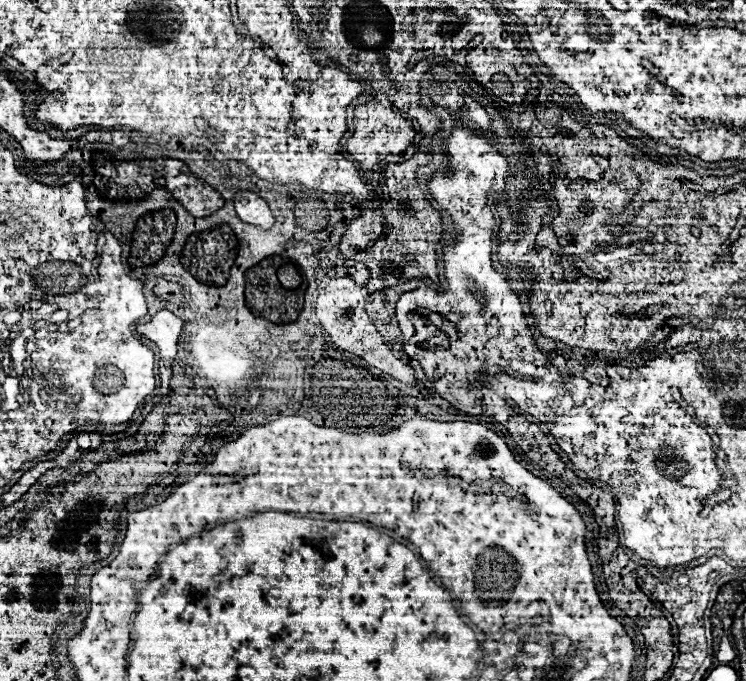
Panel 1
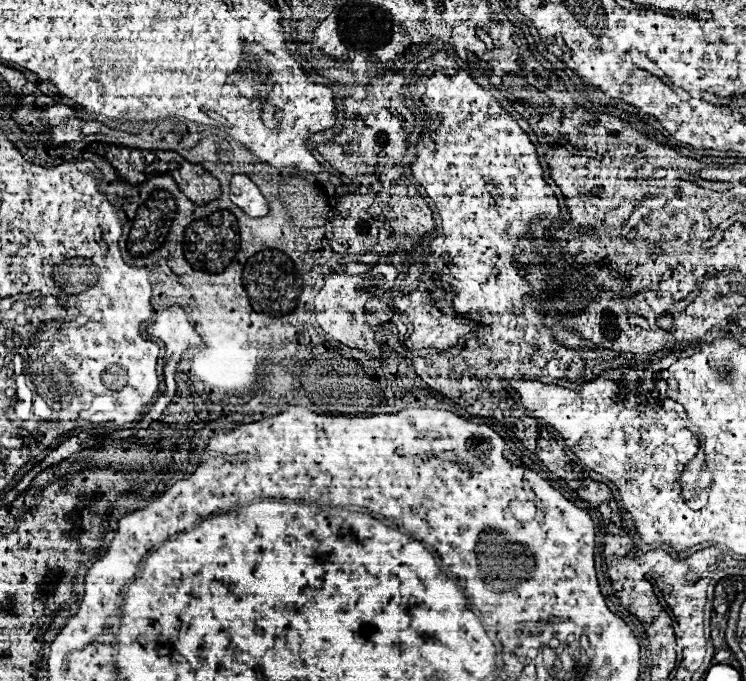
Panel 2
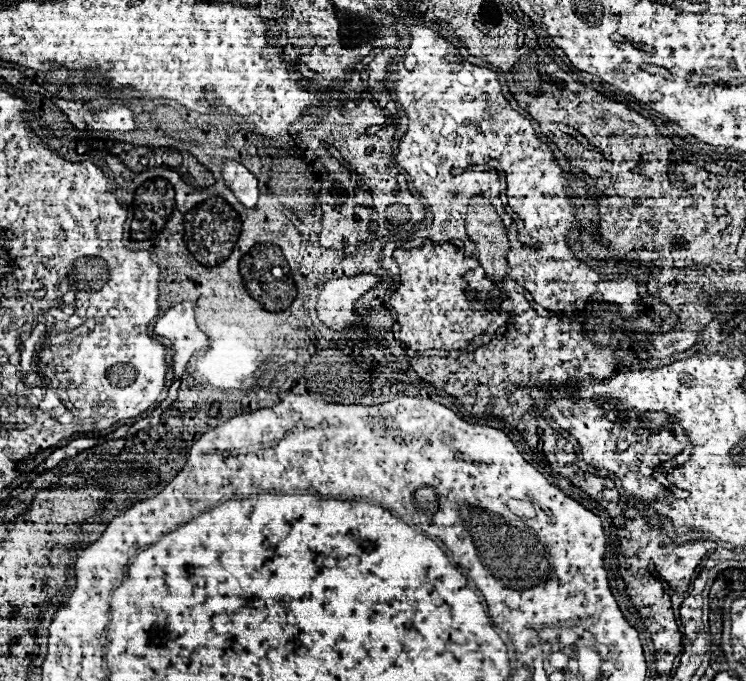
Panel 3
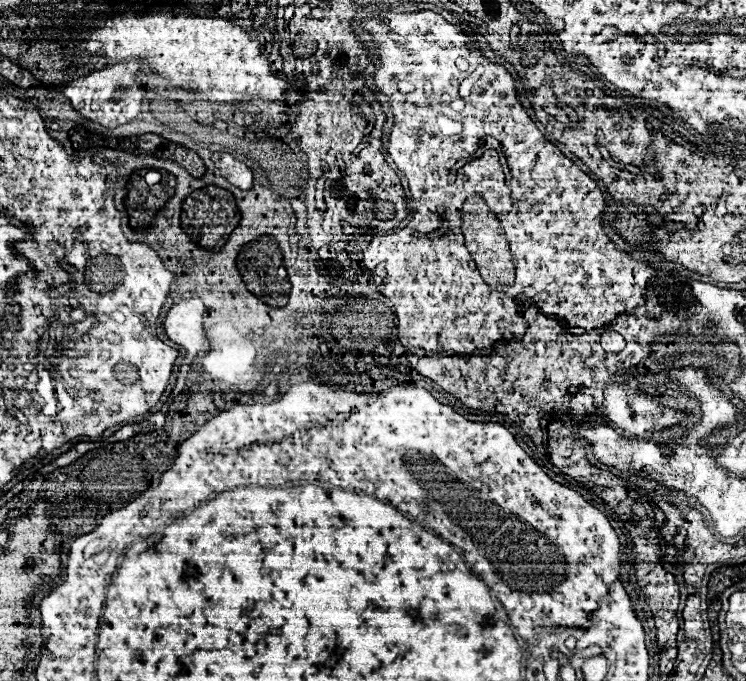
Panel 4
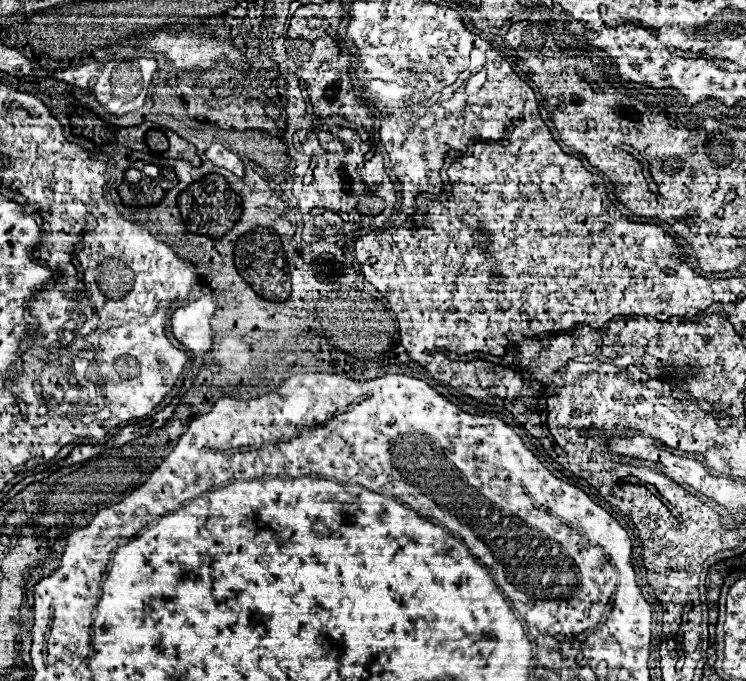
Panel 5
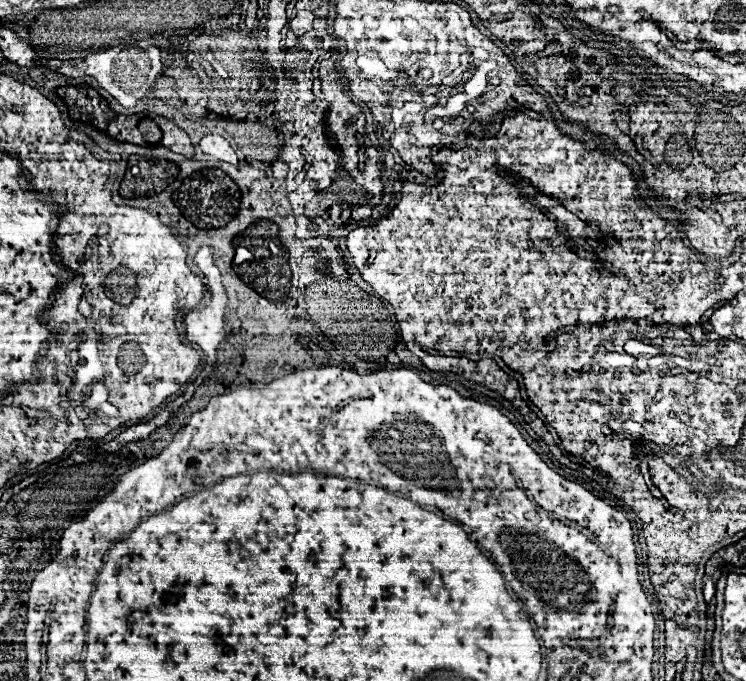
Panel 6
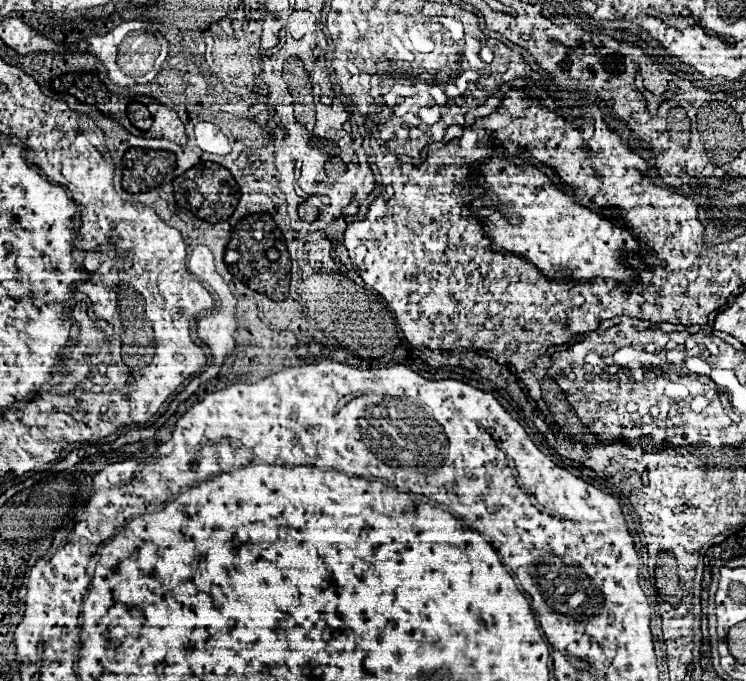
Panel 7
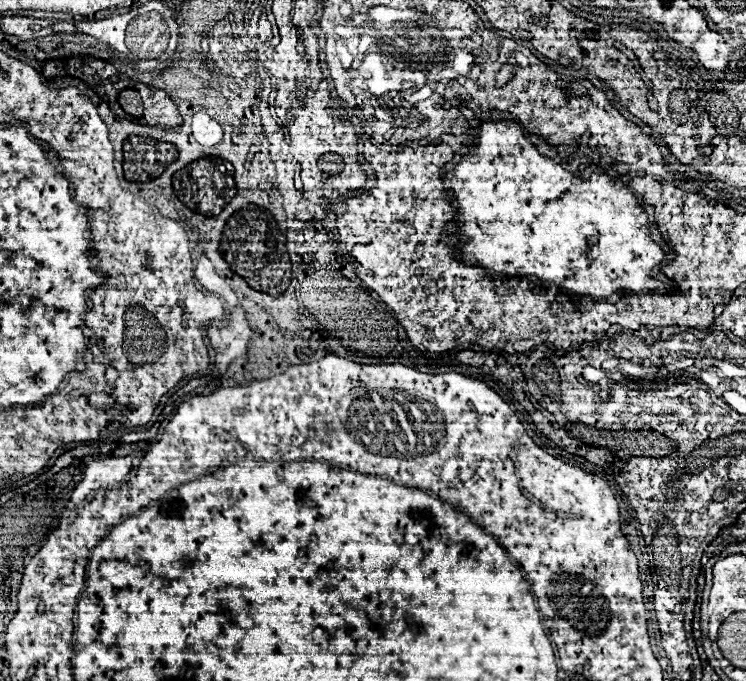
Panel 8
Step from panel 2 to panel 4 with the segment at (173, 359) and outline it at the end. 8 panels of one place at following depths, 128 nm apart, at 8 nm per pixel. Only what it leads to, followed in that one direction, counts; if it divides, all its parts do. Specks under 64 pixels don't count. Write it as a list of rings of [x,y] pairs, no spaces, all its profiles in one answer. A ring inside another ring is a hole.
[[[190,298],[174,304],[162,322],[166,336],[186,350],[186,358],[194,358],[198,352],[208,352],[208,340],[202,328],[202,314],[202,300]]]

